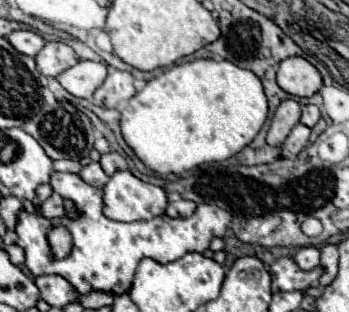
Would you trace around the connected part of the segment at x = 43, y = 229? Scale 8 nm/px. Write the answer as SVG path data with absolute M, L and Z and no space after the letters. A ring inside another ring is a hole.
M53 172L51 188L59 192L63 198L69 198L79 208L79 218L55 218L47 220L41 214L19 214L17 236L19 246L25 250L25 264L33 276L43 274L59 274L67 278L75 290L87 294L91 290L109 292L109 294L125 294L131 288L131 278L143 258L155 258L157 262L173 262L183 254L195 250L203 254L209 248L209 242L215 236L225 236L227 224L231 222L231 214L215 204L199 204L197 210L189 218L169 218L157 216L143 222L115 222L103 214L103 192L99 188L89 186L77 174ZM55 226L65 226L73 238L71 254L65 258L55 258L47 240L47 234Z

